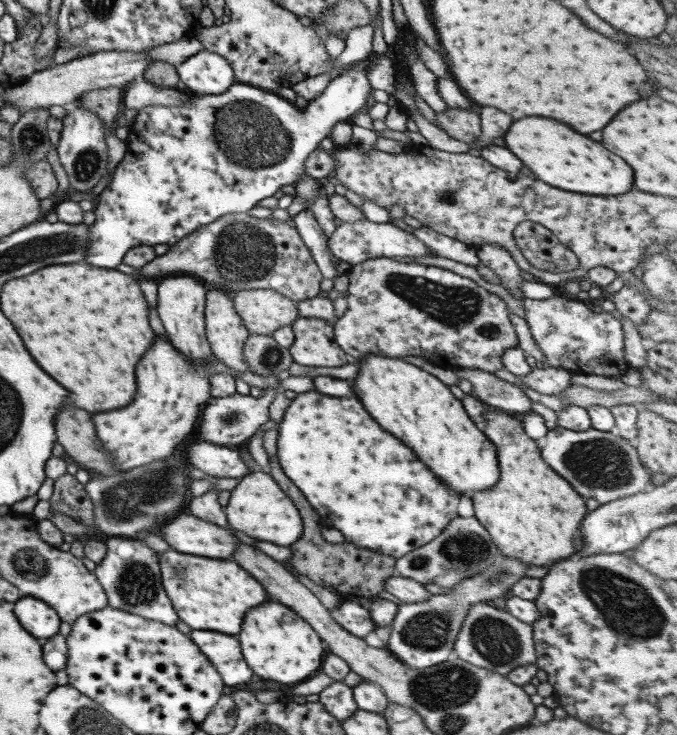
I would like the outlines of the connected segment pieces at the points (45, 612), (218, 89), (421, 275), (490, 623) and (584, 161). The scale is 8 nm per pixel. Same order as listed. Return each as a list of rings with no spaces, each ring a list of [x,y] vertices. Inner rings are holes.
[[[19,597],[13,604],[13,614],[17,616],[19,624],[35,638],[44,641],[58,633],[60,618],[54,608],[46,602],[33,597]]]
[[[204,49],[189,56],[183,63],[177,65],[176,73],[178,80],[185,84],[185,90],[194,94],[221,94],[236,82],[229,64],[221,56]]]
[[[383,257],[352,265],[346,275],[347,307],[342,316],[332,322],[332,329],[337,346],[353,358],[371,353],[391,358],[421,356],[439,366],[449,364],[493,373],[502,369],[500,358],[505,350],[517,345],[517,336],[509,321],[505,302],[469,278],[435,266],[401,263]]]
[[[476,602],[469,607],[452,650],[455,650],[458,659],[500,675],[506,675],[518,666],[532,665],[536,661],[532,626],[517,620],[506,610],[496,609],[490,602]]]
[[[521,118],[515,120],[509,130],[503,136],[505,148],[515,154],[523,166],[527,166],[537,180],[557,186],[561,190],[577,192],[577,194],[597,194],[597,196],[609,196],[609,194],[623,194],[633,184],[631,168],[617,156],[609,154],[601,148],[599,142],[589,140],[587,136],[581,136],[573,132],[571,128],[563,126],[557,120],[549,118]]]

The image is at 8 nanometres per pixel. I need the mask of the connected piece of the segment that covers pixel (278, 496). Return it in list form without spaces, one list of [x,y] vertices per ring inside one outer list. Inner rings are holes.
[[[261,470],[242,476],[230,491],[228,500],[225,514],[229,526],[239,532],[245,532],[251,538],[265,540],[277,546],[289,546],[301,536],[301,520],[297,510],[293,508],[293,502],[277,488],[275,481]]]

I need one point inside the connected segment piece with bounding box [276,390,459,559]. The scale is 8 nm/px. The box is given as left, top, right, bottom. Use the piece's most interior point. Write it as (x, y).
(361, 481)

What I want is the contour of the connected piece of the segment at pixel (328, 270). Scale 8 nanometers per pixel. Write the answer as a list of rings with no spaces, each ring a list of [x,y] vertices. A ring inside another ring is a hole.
[[[309,209],[300,210],[290,220],[304,245],[308,248],[312,259],[318,266],[322,278],[333,279],[336,276],[337,260],[329,252],[327,236],[322,234],[320,226]]]

